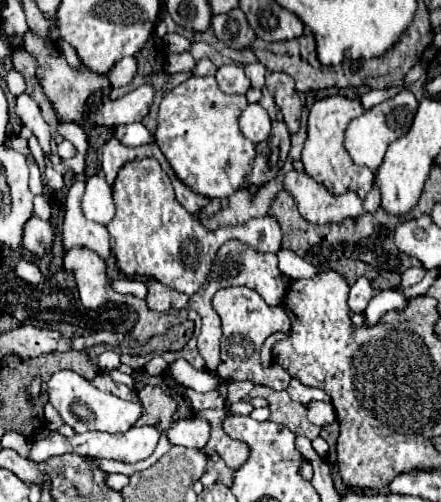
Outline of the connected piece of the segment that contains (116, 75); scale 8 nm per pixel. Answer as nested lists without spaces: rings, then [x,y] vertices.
[[[125,56],[125,58],[121,58],[111,68],[111,72],[107,74],[107,78],[113,84],[113,88],[119,88],[119,86],[127,86],[133,80],[135,74],[137,74],[137,62],[135,62],[135,58],[133,56]]]

